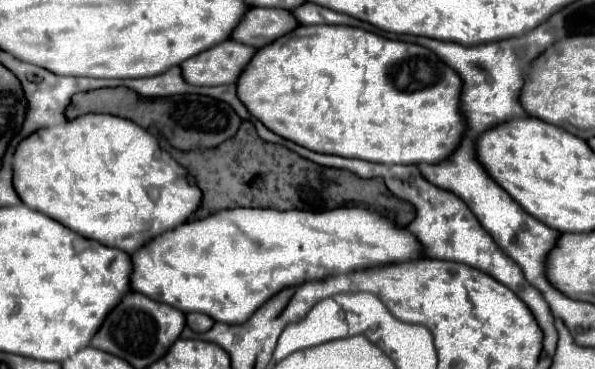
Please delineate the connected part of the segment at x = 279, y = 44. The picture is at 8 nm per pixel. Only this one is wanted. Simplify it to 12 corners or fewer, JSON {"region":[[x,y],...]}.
{"region":[[302,25],[238,97],[276,135],[442,163],[462,79],[422,45]]}

